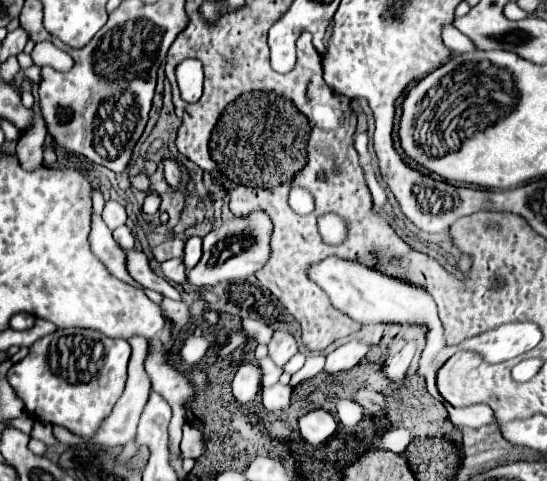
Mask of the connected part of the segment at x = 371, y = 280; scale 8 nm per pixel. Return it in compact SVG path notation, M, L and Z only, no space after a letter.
M328 257L326 261L310 267L310 277L328 293L328 297L332 299L334 307L344 311L348 317L352 317L358 323L364 325L376 325L376 323L384 323L384 325L408 325L408 327L424 327L426 329L426 347L422 351L420 357L420 367L418 367L418 375L422 375L426 379L428 385L428 393L442 401L442 395L438 391L438 371L442 369L444 363L436 363L436 357L448 347L446 339L444 339L444 331L442 331L442 323L438 319L438 309L436 303L430 299L430 295L426 291L422 291L420 287L414 287L410 283L404 283L400 279L390 279L388 275L378 275L376 271L370 271L368 267L362 267L358 263L350 263L338 257Z

